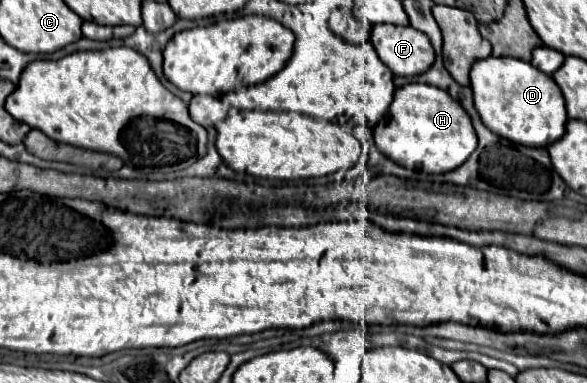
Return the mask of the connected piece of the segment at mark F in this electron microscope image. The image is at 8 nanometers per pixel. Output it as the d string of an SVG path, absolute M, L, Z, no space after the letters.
M377 24L371 30L371 42L381 62L397 76L423 74L435 60L429 38L411 26Z

